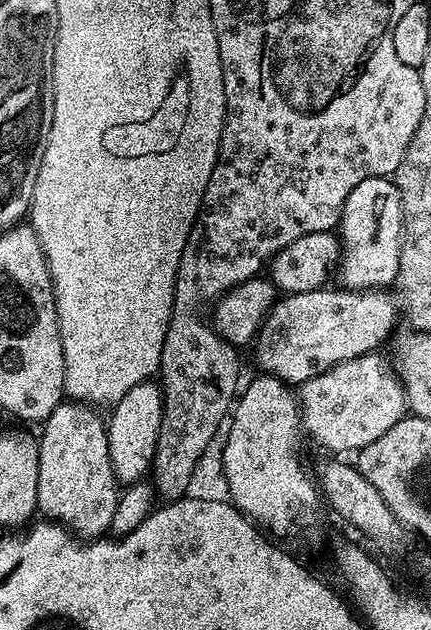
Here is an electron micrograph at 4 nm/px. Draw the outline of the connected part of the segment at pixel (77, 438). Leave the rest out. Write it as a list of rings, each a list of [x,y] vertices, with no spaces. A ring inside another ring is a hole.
[[[65,400],[50,412],[38,433],[39,513],[81,540],[103,538],[111,531],[118,497],[118,483],[110,464],[108,428],[100,414],[99,409],[83,402]]]

